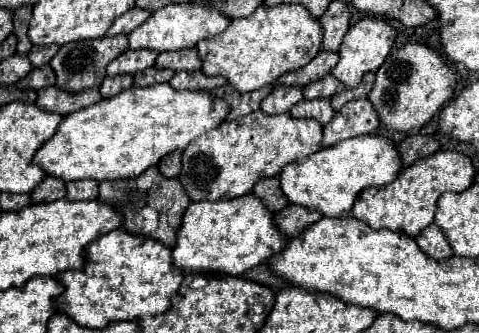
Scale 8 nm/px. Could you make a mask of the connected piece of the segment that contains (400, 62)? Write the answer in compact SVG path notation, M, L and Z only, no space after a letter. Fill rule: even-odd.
M407 43L391 51L385 63L377 69L369 101L377 109L381 127L397 133L413 133L431 121L431 117L453 97L453 91L453 69L439 57L439 53L419 43Z

